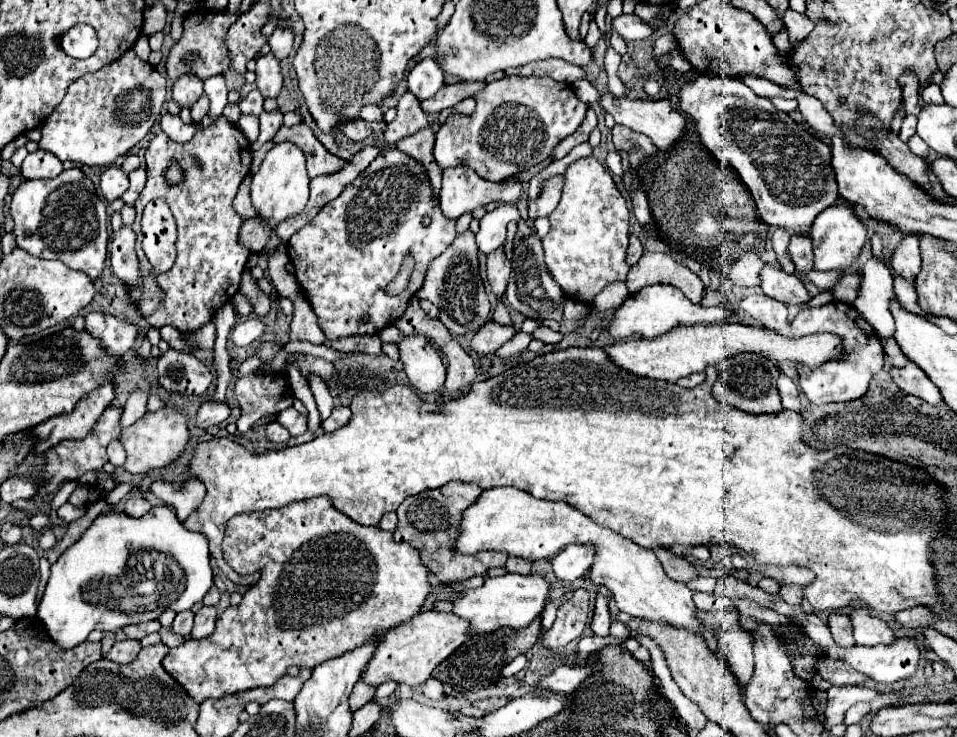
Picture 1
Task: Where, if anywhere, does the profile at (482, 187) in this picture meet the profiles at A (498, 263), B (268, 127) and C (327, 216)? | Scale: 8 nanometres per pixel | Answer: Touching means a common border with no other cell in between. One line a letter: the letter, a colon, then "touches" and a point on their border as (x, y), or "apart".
A: apart
B: apart
C: touches (441, 210)

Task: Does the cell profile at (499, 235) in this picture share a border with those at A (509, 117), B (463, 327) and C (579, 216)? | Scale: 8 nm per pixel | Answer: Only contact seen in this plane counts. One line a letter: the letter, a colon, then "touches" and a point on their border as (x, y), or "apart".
A: apart
B: touches (476, 243)
C: apart

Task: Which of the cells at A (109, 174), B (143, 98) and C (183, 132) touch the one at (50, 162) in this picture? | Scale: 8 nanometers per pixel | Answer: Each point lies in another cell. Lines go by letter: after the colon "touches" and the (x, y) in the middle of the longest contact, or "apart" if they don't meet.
A: apart
B: touches (51, 153)
C: apart

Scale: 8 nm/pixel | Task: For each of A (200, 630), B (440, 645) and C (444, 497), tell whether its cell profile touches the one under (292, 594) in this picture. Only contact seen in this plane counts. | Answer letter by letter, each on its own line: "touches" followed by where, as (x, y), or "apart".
A: touches (209, 635)
B: touches (398, 626)
C: touches (415, 548)

